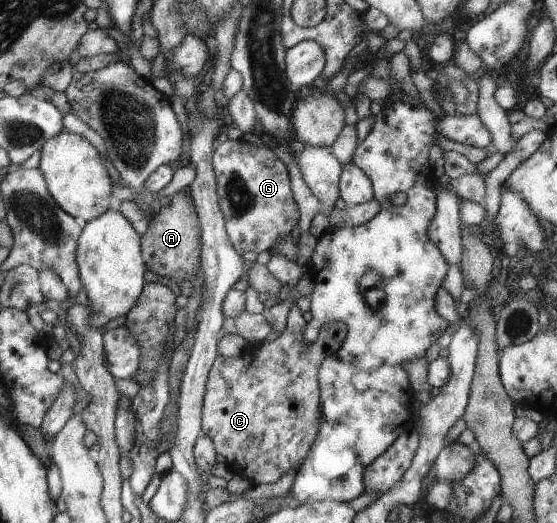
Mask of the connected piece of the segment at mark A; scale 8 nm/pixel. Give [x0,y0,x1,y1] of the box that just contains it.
[139,192,201,284]

